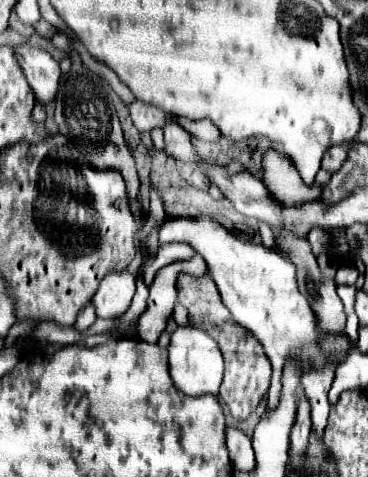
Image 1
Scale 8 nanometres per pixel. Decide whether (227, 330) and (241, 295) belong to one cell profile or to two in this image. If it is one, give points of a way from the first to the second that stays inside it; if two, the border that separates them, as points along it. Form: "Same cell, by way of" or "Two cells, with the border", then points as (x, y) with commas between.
Two cells, with the border (216, 285), (222, 302), (228, 309), (230, 316), (232, 316), (232, 320), (248, 329), (248, 332), (251, 332), (255, 337)

